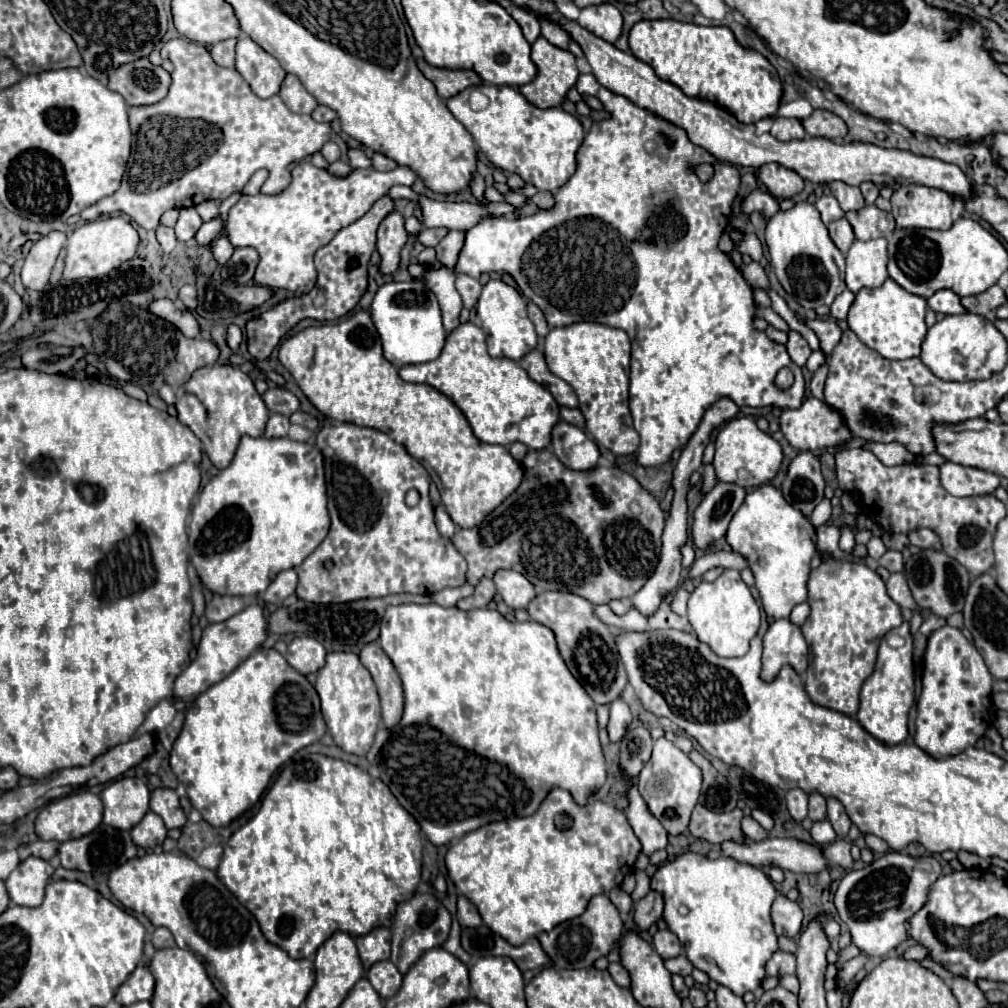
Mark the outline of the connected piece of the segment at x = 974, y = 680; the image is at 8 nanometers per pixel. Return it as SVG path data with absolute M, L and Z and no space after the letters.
M952 626L934 630L928 638L924 652L922 692L918 698L916 734L918 748L934 758L946 758L974 746L992 722L992 676L980 656L980 652L968 642L968 638Z

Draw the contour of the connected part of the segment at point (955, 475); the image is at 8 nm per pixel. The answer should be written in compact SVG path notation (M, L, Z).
M944 462L940 464L940 484L952 496L980 496L998 488L1000 478L988 470Z

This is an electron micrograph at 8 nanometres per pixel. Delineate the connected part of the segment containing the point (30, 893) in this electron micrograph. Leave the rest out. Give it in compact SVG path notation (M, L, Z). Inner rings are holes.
M30 856L6 878L10 900L20 906L40 906L44 900L44 886L48 884L54 868L50 862Z

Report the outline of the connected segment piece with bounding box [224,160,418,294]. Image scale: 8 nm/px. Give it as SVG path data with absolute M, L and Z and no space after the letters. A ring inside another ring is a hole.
M302 160L294 166L292 182L282 194L242 196L238 204L230 208L224 232L234 248L252 246L258 250L260 263L253 278L258 286L306 294L316 284L314 252L326 246L338 230L362 218L394 184L412 186L416 178L418 174L406 166L398 166L390 172L378 172L374 168L352 170L348 176L338 178L328 170L320 170L308 160Z

